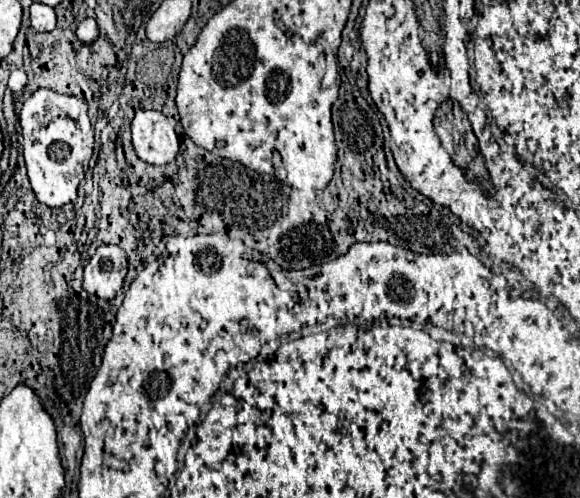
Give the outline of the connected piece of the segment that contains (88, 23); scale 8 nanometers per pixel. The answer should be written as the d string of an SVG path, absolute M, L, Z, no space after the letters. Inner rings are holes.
M85 18L85 20L77 26L75 36L77 36L77 40L79 40L83 46L91 46L91 44L99 38L99 28L97 28L95 18Z

